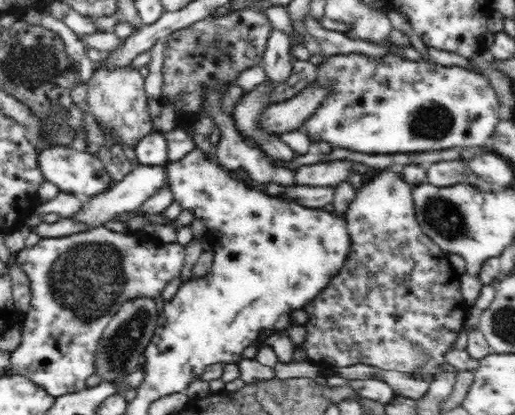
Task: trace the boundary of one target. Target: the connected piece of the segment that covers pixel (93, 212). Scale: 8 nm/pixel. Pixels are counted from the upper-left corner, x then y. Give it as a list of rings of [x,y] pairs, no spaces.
[[[141,165],[134,167],[133,171],[123,179],[123,181],[116,182],[111,189],[91,196],[86,199],[85,205],[81,207],[81,211],[77,211],[73,215],[73,220],[81,220],[85,222],[89,229],[96,227],[103,227],[104,223],[114,219],[120,213],[135,212],[144,201],[153,197],[159,190],[161,190],[168,181],[168,167],[167,165]]]

